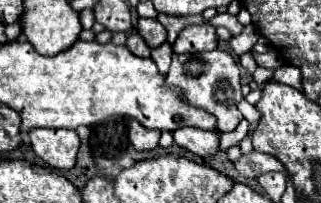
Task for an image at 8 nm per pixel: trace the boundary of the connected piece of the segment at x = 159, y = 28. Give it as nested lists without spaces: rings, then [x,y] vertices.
[[[140,18],[138,20],[138,34],[150,48],[158,48],[166,42],[166,30],[156,18]]]

